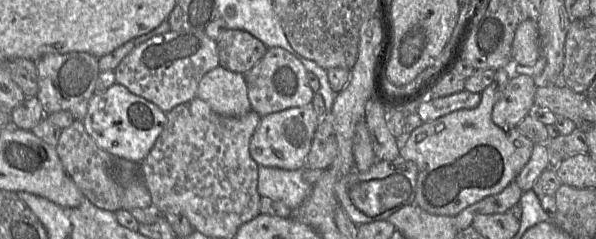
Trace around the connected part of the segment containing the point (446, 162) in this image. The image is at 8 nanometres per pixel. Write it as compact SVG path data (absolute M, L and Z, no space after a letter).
M510 67L496 70L494 81L481 94L480 104L473 109L460 109L431 122L424 122L415 128L404 145L399 149L399 156L405 161L414 162L418 175L414 204L434 215L456 216L466 207L500 193L529 161L534 143L524 136L518 128L504 131L492 121L495 103L501 97L509 79Z

